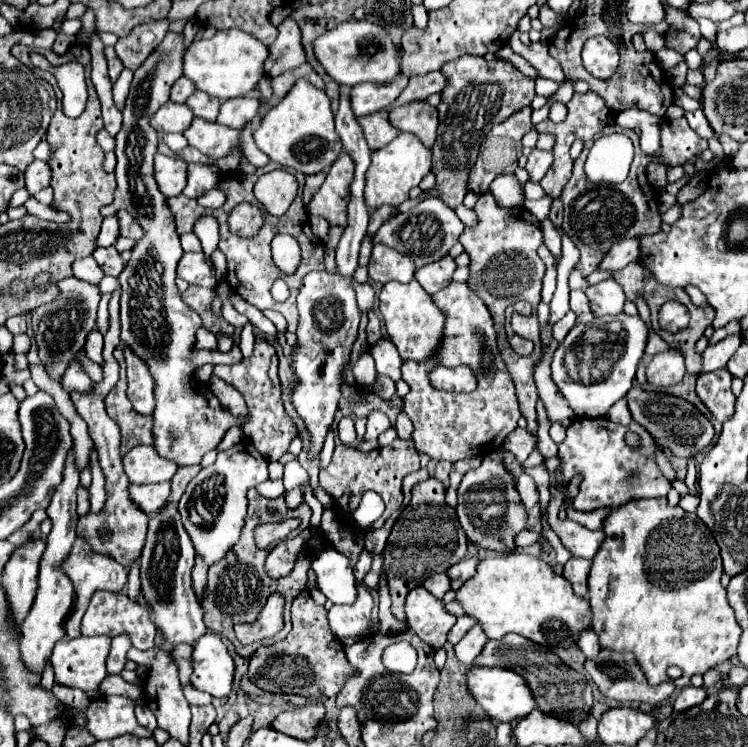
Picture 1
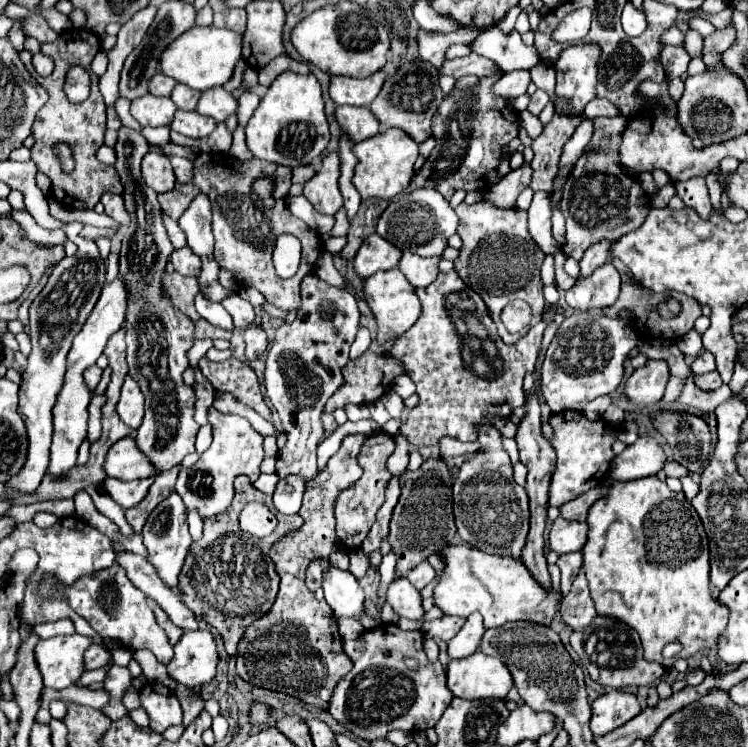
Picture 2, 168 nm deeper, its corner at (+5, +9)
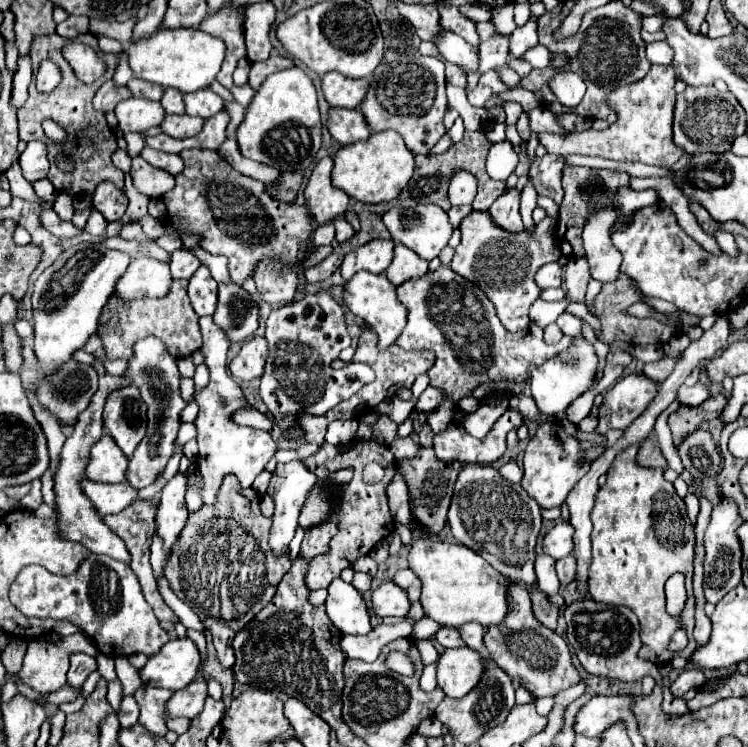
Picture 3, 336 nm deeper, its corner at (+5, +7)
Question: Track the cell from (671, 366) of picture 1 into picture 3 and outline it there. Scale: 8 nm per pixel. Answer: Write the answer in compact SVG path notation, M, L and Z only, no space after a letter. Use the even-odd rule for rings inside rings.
M629 374L611 386L597 410L595 432L607 434L607 430L625 430L657 394L657 384L645 374Z

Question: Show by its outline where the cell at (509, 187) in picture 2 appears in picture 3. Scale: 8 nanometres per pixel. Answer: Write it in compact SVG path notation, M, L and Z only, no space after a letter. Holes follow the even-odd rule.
M515 188L501 194L487 212L499 228L507 232L523 232L523 222L519 216L519 192Z

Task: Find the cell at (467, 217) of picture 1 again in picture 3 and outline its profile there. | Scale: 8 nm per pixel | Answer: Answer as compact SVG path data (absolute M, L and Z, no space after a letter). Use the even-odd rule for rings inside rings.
M455 170L451 174L449 202L453 206L471 204L473 198L475 198L475 190L477 190L477 180L475 180L475 176L471 176L471 172L467 172L467 170Z

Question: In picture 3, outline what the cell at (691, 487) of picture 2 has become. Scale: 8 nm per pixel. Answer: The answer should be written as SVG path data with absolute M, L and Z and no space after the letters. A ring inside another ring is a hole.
M688 493L684 499L686 510L691 521L695 522L700 511L698 498L694 494Z

